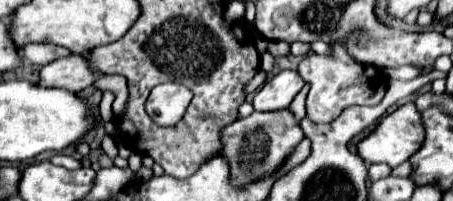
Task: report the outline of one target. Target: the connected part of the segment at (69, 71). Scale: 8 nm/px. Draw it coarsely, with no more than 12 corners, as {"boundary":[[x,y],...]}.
{"boundary":[[68,56],[40,70],[40,84],[80,92],[100,74],[84,56]]}

